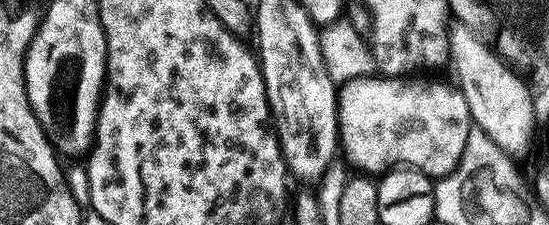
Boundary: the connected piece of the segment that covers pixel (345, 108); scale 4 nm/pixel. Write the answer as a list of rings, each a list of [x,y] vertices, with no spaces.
[[[376,74],[362,76],[358,80],[347,81],[338,92],[338,148],[350,163],[356,167],[355,171],[360,174],[383,174],[397,166],[415,168],[417,172],[424,173],[429,178],[441,178],[450,175],[456,170],[463,156],[464,147],[467,144],[469,132],[474,127],[472,115],[468,109],[468,103],[459,87],[448,84],[439,84],[436,80],[416,80],[420,78],[381,78]]]

